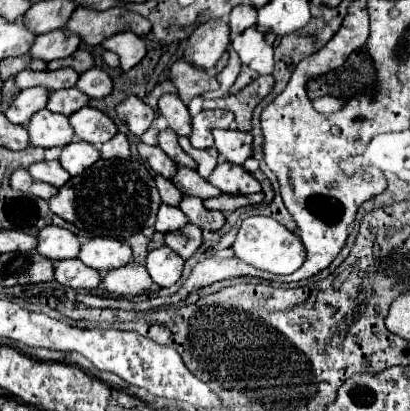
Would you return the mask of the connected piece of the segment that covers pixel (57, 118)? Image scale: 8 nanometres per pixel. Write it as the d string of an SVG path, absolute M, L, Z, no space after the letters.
M47 109L37 111L27 123L29 141L33 147L65 147L75 137L65 115L51 113Z

